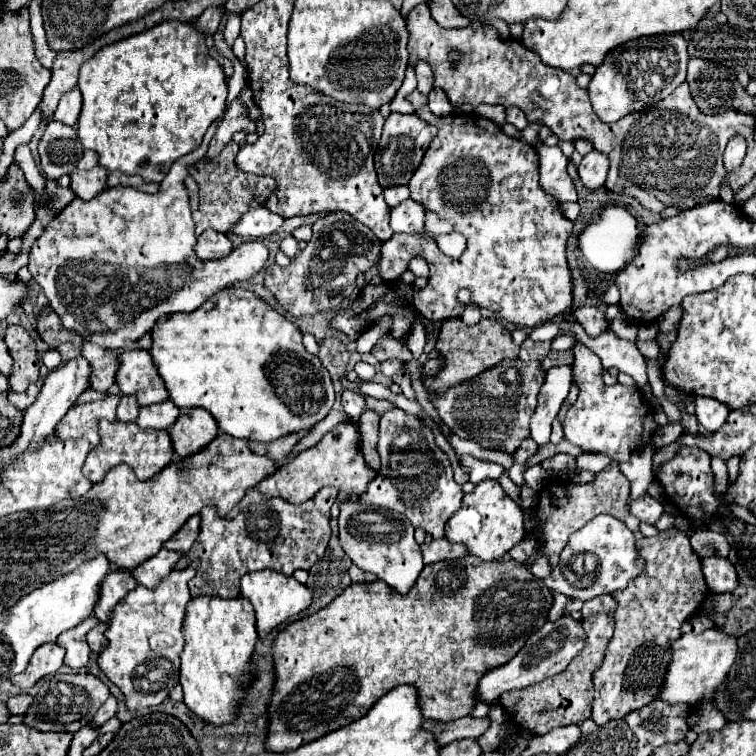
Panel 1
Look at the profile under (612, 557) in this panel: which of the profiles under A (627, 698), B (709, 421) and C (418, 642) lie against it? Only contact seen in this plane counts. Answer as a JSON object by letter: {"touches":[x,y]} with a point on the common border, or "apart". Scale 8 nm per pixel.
{"A":{"touches":[637,574]},"B":"apart","C":{"touches":[546,585]}}

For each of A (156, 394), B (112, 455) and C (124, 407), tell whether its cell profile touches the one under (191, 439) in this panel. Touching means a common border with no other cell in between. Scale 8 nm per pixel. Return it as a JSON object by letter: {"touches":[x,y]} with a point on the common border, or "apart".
{"A":"apart","B":{"touches":[171,444]},"C":"apart"}

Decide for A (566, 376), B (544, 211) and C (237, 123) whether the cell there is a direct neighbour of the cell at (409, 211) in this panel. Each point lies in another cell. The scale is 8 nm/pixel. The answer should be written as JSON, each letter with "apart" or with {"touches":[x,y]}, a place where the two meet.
{"A":"apart","B":{"touches":[424,219]},"C":"apart"}

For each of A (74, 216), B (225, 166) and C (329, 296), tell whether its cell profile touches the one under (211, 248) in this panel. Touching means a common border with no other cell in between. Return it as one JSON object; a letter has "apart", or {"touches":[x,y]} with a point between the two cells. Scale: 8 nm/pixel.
{"A":{"touches":[208,259]},"B":{"touches":[208,229]},"C":"apart"}

